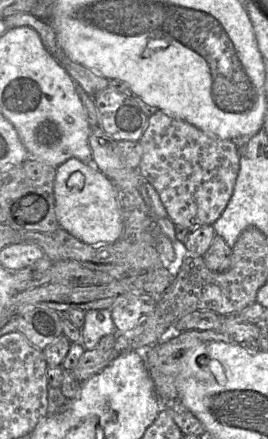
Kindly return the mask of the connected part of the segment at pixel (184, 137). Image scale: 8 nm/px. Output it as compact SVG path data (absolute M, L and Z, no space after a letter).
M159 109L148 117L147 127L139 142L142 158L138 171L158 192L171 221L189 232L203 225L212 225L226 208L238 176L240 158L235 141L211 137L194 125Z

